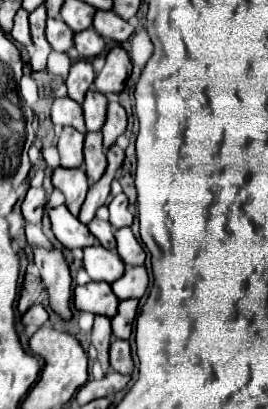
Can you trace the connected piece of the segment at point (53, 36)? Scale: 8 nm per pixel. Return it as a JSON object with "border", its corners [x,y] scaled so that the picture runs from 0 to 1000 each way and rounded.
{"border":[[[213,42],[213,46],[175,46],[175,100],[198,125],[257,125],[272,115],[272,76]]]}

